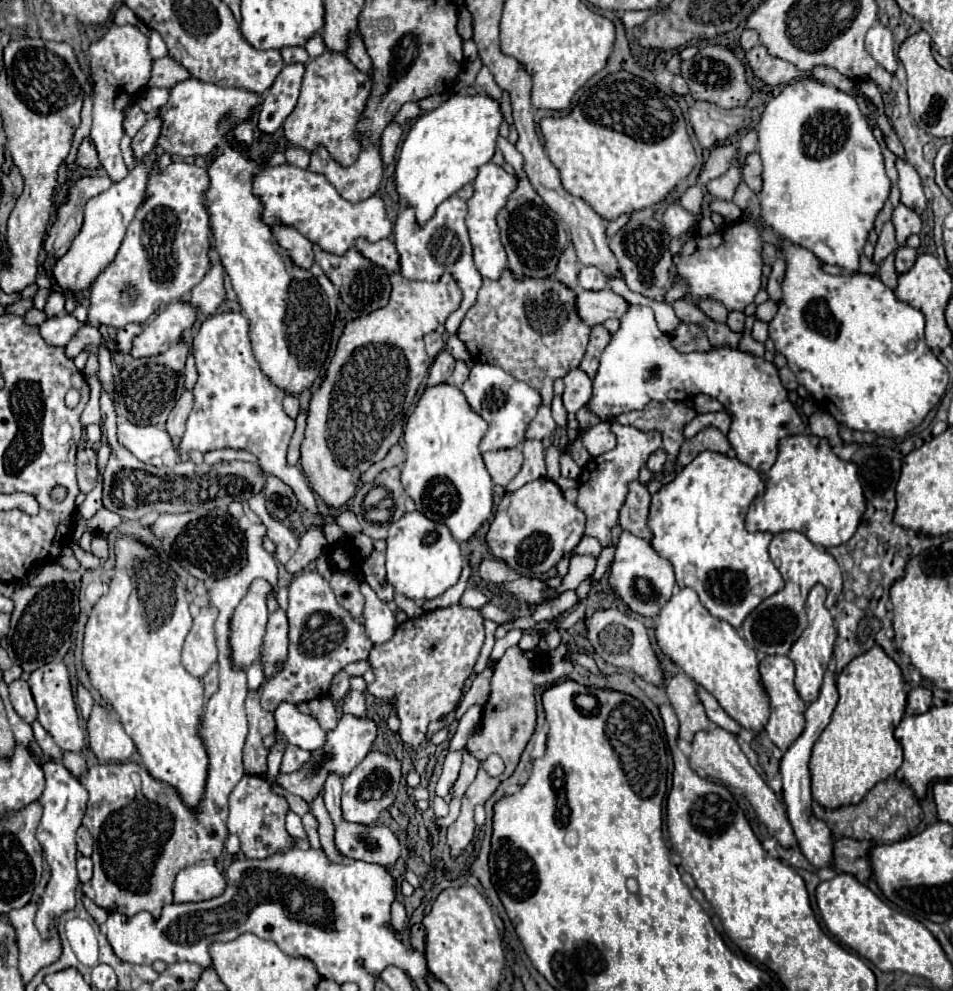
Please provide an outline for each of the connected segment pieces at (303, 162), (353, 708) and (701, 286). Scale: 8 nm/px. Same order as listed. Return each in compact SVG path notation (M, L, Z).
M287 148L285 150L285 158L289 164L299 166L299 168L307 168L309 166L309 154L301 148Z
M351 676L351 690L343 700L343 712L365 716L365 688L367 682L363 680L363 676Z
M677 202L669 204L669 206L667 206L667 210L665 210L665 214L663 214L663 224L665 224L665 228L667 228L667 232L669 232L671 236L681 236L681 234L689 232L687 242L683 244L681 252L679 252L679 254L675 254L675 258L673 258L673 260L675 260L675 266L677 266L677 276L675 276L675 280L677 280L679 276L683 276L683 278L685 278L685 282L687 282L687 286L689 286L689 294L691 294L691 298L693 298L693 302L697 302L697 300L699 300L699 298L703 298L703 296L711 296L711 298L715 298L715 300L723 302L723 306L725 306L727 310L745 310L745 306L753 302L755 294L757 294L757 292L759 292L759 288L761 288L761 268L763 268L763 262L761 262L761 246L763 246L763 240L761 240L761 236L759 236L759 232L757 232L757 224L753 224L749 218L745 218L745 220L743 220L743 224L725 226L725 230L721 230L721 232L717 232L717 234L711 234L711 236L704 237L697 234L699 222L700 220L695 220L695 218L693 218L687 210L683 210L683 208L681 208L681 204L677 204Z

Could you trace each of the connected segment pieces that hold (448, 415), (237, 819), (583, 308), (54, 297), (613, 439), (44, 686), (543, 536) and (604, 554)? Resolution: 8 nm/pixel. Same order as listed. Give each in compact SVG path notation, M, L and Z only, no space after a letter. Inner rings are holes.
M437 384L437 386L427 386L423 394L419 396L415 410L411 412L407 426L403 430L403 440L405 440L405 454L407 460L401 468L401 484L405 492L413 498L417 504L417 510L427 516L429 520L443 522L451 534L455 536L457 542L463 542L471 538L477 528L491 516L493 508L493 482L491 476L483 464L481 450L479 450L479 440L483 438L487 430L485 420L469 408L469 402L465 400L465 394L453 386L453 384Z
M245 774L229 796L227 828L231 834L239 836L241 852L247 858L269 858L273 856L273 852L285 852L285 848L297 846L295 838L285 830L287 812L289 812L289 804L285 796L275 794L265 778Z
M577 288L577 308L583 322L595 326L603 324L609 318L621 318L629 310L629 302L617 292L607 288L601 292L589 292Z
M57 288L47 296L47 304L45 304L45 314L47 318L57 318L63 314L63 306L65 306L65 294Z
M607 420L599 422L597 426L589 428L583 434L583 446L589 450L591 456L599 456L599 454L615 448L615 444L617 444L617 436L613 436Z
M63 662L43 664L41 668L37 668L31 674L29 686L31 686L33 698L37 702L37 710L39 710L37 720L41 722L41 726L53 736L53 740L61 746L61 750L81 752L85 746L85 734L79 724L79 716L77 716L77 708L75 708L75 700L73 700L73 692L71 692L69 674L67 674L65 664Z
M537 478L501 498L487 532L489 554L507 560L525 576L541 576L551 570L563 554L573 552L583 536L583 528L585 514L577 504L565 500L561 488L553 480Z
M613 544L603 546L603 550L601 550L599 558L597 558L595 572L593 572L593 576L595 576L595 582L593 582L593 584L597 584L597 582L599 582L599 580L605 576L607 568L609 568L609 564L611 564L611 560L613 560L613 552L615 552L615 546L613 546Z

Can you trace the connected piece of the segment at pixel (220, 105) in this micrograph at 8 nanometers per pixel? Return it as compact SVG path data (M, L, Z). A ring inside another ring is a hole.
M187 78L169 88L169 100L165 106L157 110L157 116L163 120L161 136L157 138L159 148L169 154L179 156L197 156L211 154L221 142L223 136L241 120L249 118L251 108L259 104L259 96L253 92L245 92L239 88L221 88L215 84L199 82L195 78Z

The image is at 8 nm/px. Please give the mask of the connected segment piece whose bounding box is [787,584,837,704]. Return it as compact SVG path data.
M815 584L811 588L809 598L807 598L809 626L799 636L799 640L791 646L791 650L787 654L795 664L795 688L807 704L817 700L817 696L819 696L819 690L821 690L821 684L823 684L823 674L829 666L829 660L833 656L833 646L835 646L835 640L837 640L837 628L835 628L831 612L825 608L825 596L827 594L825 594L825 588L821 584Z

